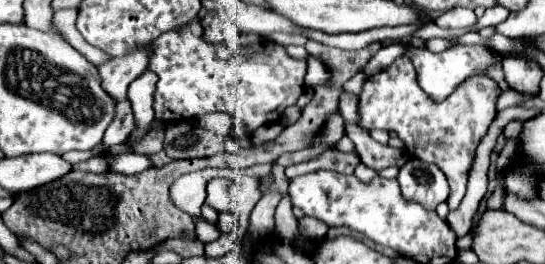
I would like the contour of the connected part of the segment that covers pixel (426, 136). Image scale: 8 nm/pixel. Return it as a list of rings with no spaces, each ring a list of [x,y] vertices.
[[[401,56],[389,68],[367,78],[359,96],[359,116],[361,126],[367,130],[395,130],[395,134],[405,142],[409,154],[437,164],[449,180],[449,210],[455,210],[465,196],[467,176],[475,158],[475,150],[481,138],[487,134],[489,124],[497,116],[495,102],[499,94],[499,86],[489,76],[471,78],[471,82],[457,86],[453,94],[449,94],[449,98],[445,98],[441,104],[435,104],[417,84],[417,72],[413,64],[407,62],[407,56]]]

